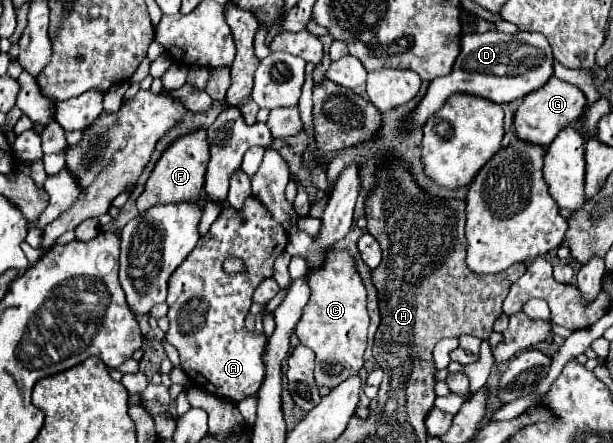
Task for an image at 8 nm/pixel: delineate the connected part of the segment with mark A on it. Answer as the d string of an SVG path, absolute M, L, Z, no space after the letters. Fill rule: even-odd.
M248 197L242 211L234 211L232 207L226 205L218 215L218 219L212 223L210 231L196 243L194 251L190 251L188 259L178 267L178 271L174 271L174 275L168 281L166 303L170 307L168 309L170 329L166 331L166 339L170 345L178 349L180 369L190 377L190 385L200 387L206 393L216 395L220 399L230 399L232 403L256 395L266 371L262 363L262 353L267 337L255 331L248 331L244 327L244 319L252 305L254 289L274 273L274 261L284 251L288 239L286 229L272 219L268 209L256 197ZM230 257L242 259L244 263L242 273L228 275L224 271L224 261Z

